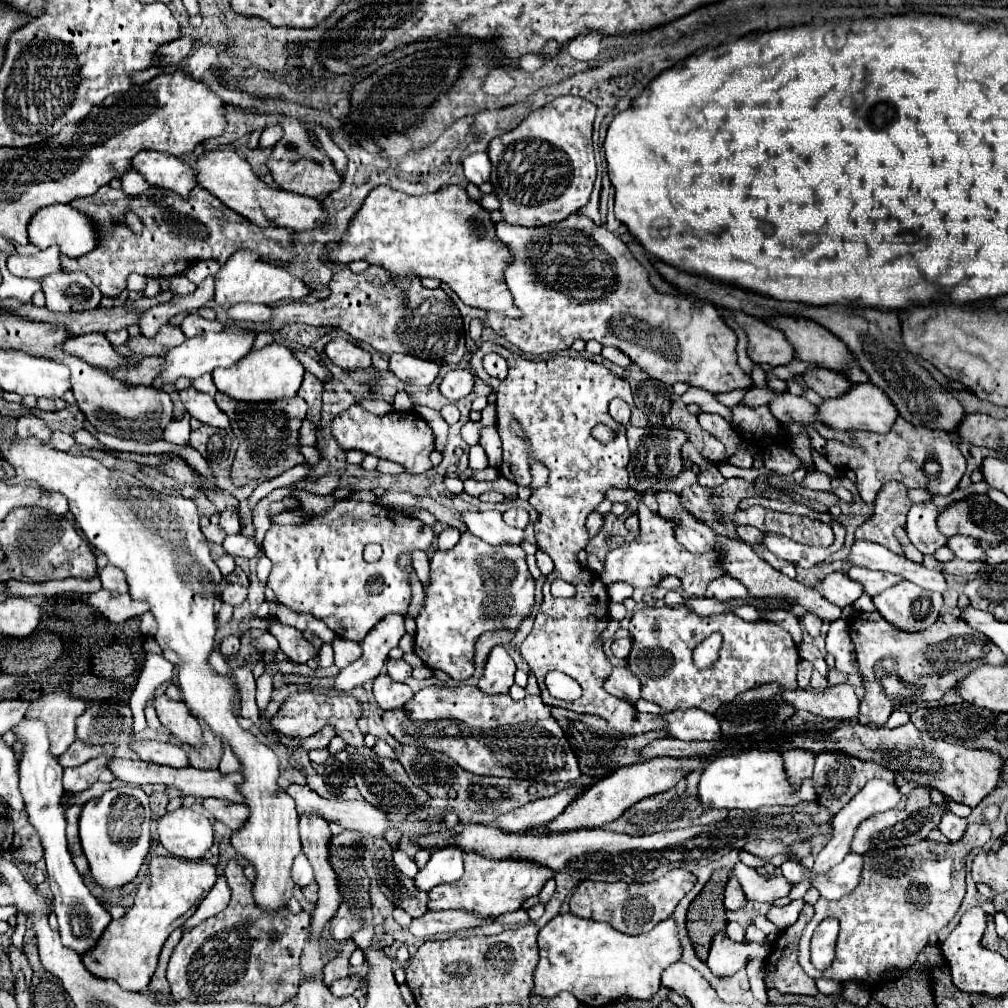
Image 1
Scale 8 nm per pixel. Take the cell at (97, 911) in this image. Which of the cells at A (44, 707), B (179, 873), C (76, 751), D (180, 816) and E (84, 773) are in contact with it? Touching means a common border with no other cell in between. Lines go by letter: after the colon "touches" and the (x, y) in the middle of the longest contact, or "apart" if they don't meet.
A: touches (46, 732)
B: touches (98, 938)
C: touches (59, 764)
D: apart
E: touches (61, 782)

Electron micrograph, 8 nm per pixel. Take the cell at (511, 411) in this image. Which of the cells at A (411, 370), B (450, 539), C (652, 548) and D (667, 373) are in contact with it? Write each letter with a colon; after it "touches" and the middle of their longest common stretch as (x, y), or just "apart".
A: apart
B: apart
C: touches (602, 581)
D: touches (534, 356)

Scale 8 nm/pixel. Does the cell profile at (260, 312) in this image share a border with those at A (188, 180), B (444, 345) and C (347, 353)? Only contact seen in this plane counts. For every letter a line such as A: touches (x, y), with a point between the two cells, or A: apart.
A: apart
B: touches (272, 316)
C: apart

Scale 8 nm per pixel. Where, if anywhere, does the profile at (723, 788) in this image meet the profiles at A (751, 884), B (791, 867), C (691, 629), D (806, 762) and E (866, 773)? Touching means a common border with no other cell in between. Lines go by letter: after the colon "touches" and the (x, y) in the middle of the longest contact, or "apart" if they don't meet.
A: apart
B: apart
C: apart
D: touches (789, 777)
E: touches (815, 788)

